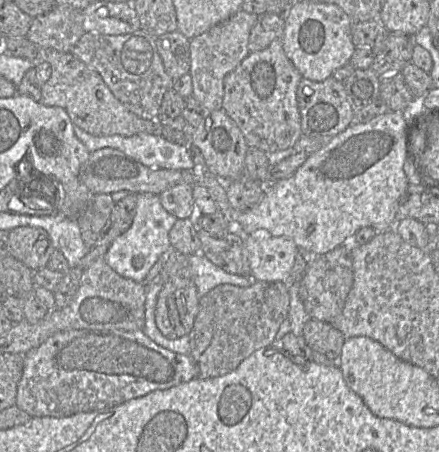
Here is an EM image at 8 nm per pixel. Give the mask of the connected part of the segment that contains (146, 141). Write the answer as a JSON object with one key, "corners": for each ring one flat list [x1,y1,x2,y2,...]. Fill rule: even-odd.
{"corners":[[76,125,75,136,90,151,112,148,152,169,192,170,195,167,187,146,171,143,160,133,140,133,130,137,93,136]]}

